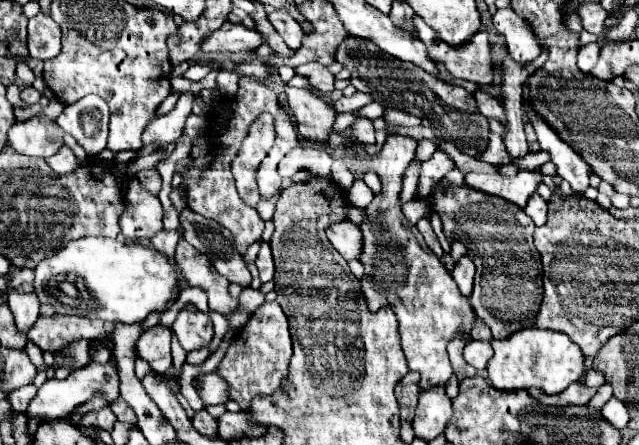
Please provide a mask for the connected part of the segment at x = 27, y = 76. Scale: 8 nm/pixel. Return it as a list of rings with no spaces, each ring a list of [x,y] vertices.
[[[19,63],[17,65],[16,76],[27,86],[31,86],[35,80],[33,71],[25,63]]]

